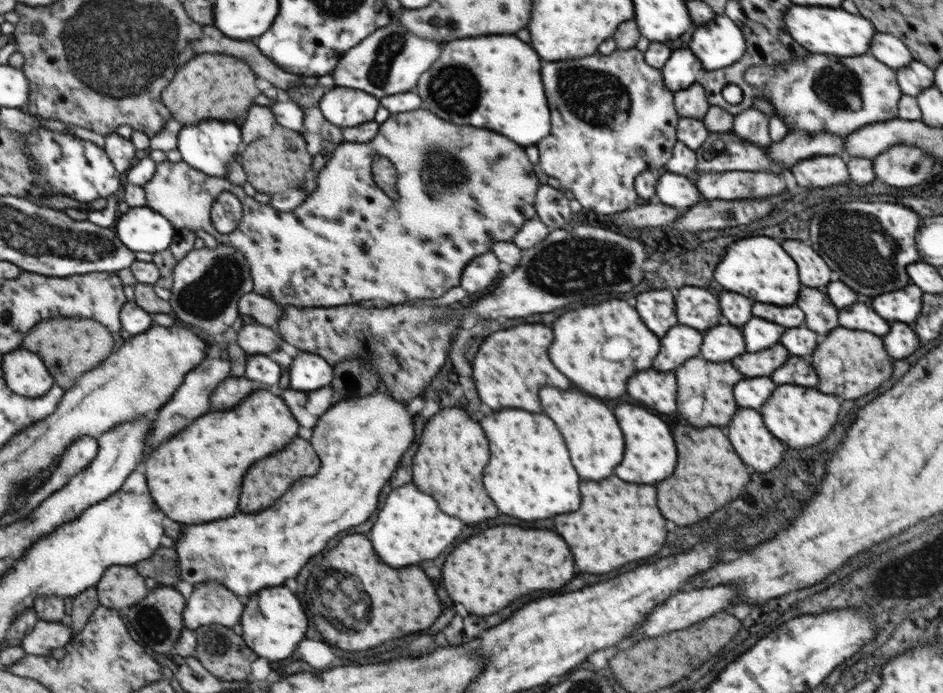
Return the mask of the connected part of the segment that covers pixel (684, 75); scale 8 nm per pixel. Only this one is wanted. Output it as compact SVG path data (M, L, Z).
M683 48L671 51L670 58L661 68L665 85L673 94L692 86L698 81L702 71L703 66L699 58L690 49Z

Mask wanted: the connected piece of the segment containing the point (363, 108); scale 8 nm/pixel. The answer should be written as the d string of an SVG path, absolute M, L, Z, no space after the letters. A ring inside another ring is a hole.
M336 86L319 100L322 114L340 128L374 121L380 105L379 99L367 92Z

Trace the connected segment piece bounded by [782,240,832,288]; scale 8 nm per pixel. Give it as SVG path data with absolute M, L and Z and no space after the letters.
M786 240L782 246L798 264L800 280L804 286L818 288L818 286L826 286L830 282L832 272L824 264L824 260L814 252L814 248L806 246L804 242L798 242L798 240Z

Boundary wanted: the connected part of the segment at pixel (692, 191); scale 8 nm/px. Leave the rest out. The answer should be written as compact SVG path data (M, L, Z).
M666 172L660 175L655 186L655 201L686 210L702 200L700 192L689 177Z

